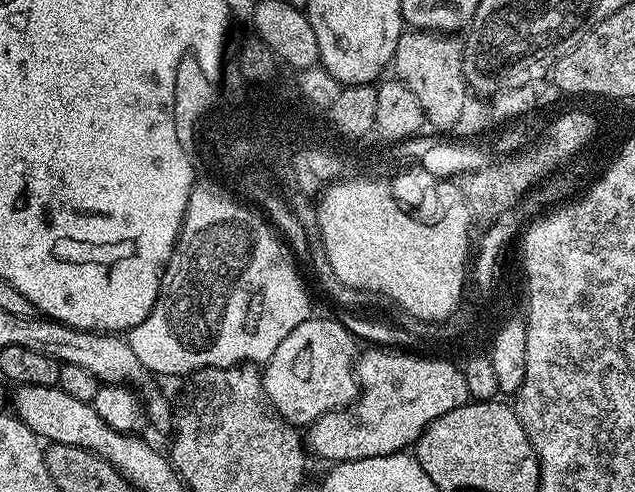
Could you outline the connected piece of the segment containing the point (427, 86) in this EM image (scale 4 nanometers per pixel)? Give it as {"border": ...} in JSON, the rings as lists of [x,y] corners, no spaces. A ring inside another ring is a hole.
{"border":[[[405,30],[398,38],[392,59],[394,69],[396,68],[395,79],[403,82],[412,91],[414,98],[418,98],[425,121],[436,128],[455,129],[460,123],[460,116],[466,112],[464,103],[470,97],[470,89],[462,70],[464,45],[456,39],[452,34]]]}

